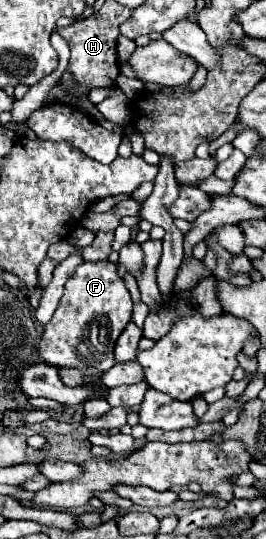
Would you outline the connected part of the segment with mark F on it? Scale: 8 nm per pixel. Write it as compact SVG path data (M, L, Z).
M109 261L83 263L65 283L65 293L53 319L45 325L39 343L39 355L53 367L77 367L85 375L105 373L115 365L115 341L131 321L131 295L117 273L117 265Z

